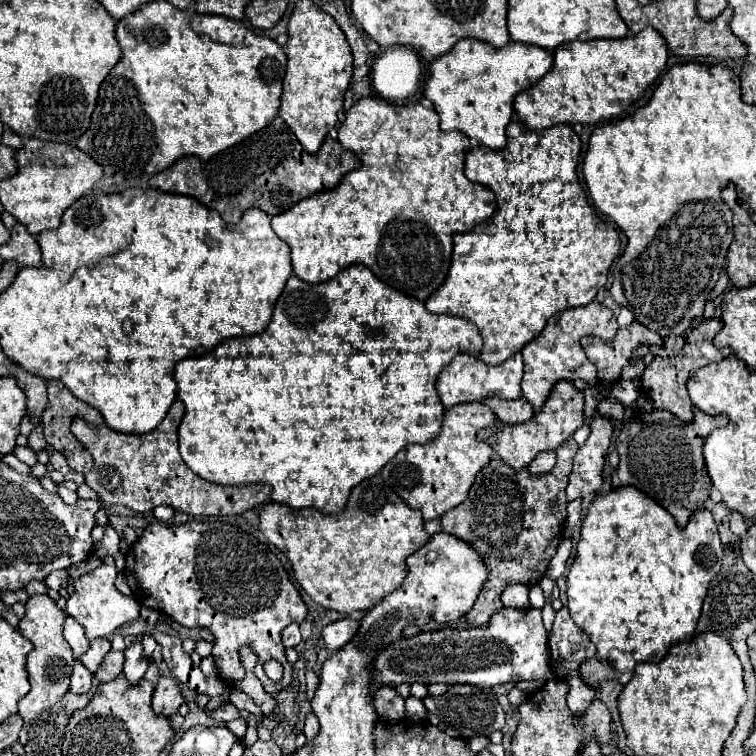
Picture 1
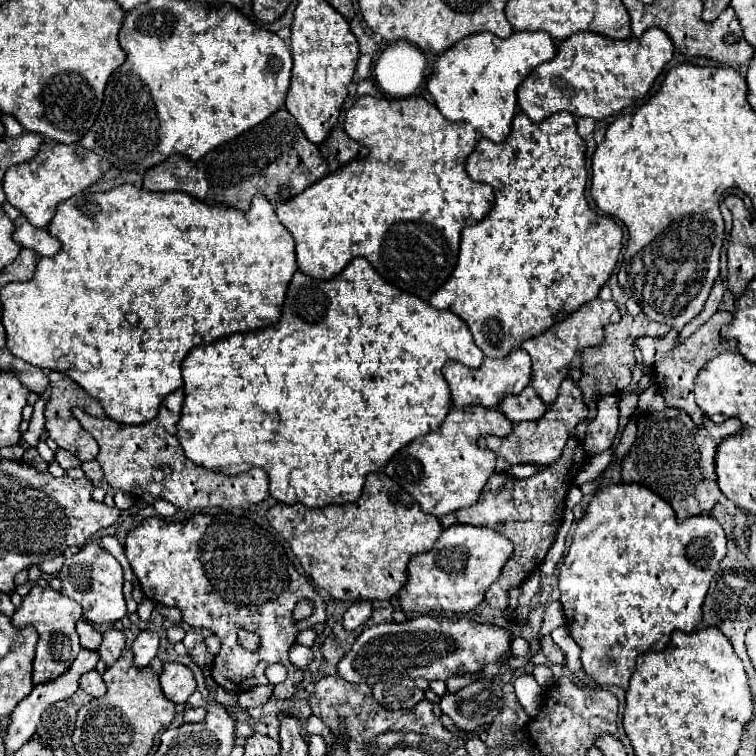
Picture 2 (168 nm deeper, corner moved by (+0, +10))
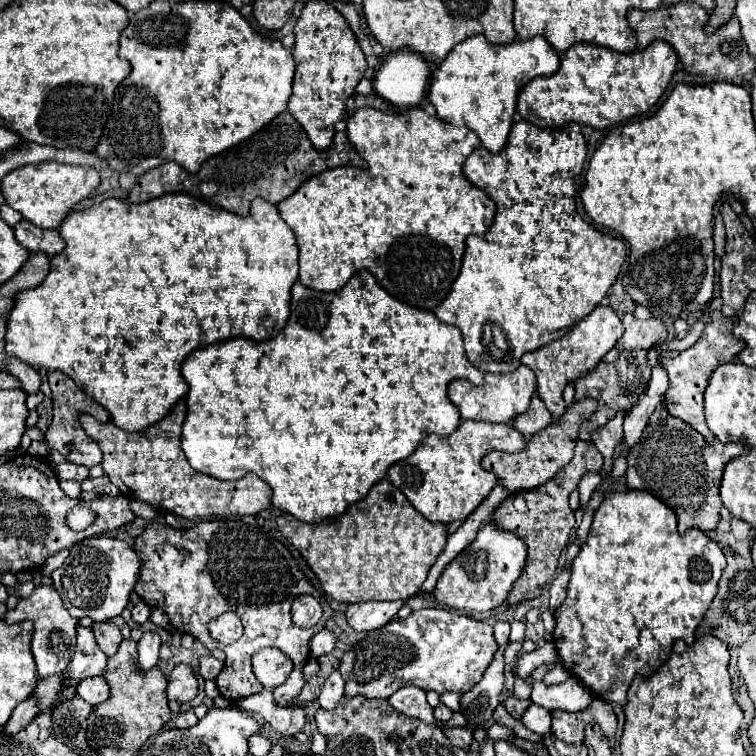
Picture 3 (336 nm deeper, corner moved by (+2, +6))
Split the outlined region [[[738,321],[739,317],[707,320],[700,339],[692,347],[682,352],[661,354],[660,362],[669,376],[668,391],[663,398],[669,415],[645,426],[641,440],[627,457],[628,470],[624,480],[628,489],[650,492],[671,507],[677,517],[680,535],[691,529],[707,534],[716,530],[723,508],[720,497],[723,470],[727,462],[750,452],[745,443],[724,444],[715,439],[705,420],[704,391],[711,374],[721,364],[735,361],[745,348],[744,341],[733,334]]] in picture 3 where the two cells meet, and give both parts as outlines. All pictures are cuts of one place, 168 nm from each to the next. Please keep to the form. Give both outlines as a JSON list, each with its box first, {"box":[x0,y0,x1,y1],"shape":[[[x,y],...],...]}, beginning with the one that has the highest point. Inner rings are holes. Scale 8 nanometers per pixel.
[{"box":[660,317,745,443],"shape":[[[739,317],[707,320],[700,339],[692,347],[682,352],[665,351],[661,354],[660,362],[665,366],[669,376],[669,387],[664,393],[663,404],[666,405],[669,415],[686,422],[709,443],[713,443],[715,437],[705,420],[704,391],[714,370],[721,364],[735,361],[745,348],[744,341],[733,334],[733,328],[737,326],[738,321]]]},{"box":[624,415,750,535],"shape":[[[668,415],[655,424],[648,424],[641,440],[627,457],[628,470],[624,480],[628,489],[650,492],[654,497],[671,507],[677,517],[680,535],[691,529],[709,534],[716,530],[721,519],[723,503],[720,486],[727,462],[750,452],[745,443],[724,444],[718,439],[707,442],[698,431],[686,422]]]}]

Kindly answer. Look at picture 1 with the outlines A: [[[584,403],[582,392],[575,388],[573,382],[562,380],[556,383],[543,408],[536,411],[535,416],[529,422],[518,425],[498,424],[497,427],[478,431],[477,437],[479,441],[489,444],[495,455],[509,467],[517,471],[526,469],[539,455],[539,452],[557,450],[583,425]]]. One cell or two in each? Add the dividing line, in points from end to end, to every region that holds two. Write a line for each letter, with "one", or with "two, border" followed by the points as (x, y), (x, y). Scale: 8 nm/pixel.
A: one

